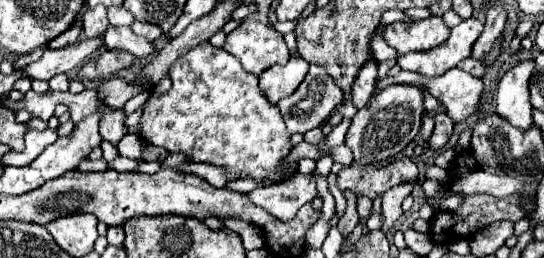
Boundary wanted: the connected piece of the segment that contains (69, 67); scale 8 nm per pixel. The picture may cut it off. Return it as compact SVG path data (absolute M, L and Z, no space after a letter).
M81 40L81 42L65 46L61 50L45 50L45 54L37 62L31 62L31 64L19 68L19 72L25 76L33 76L37 80L49 80L55 74L73 72L101 44L103 44L103 40Z

